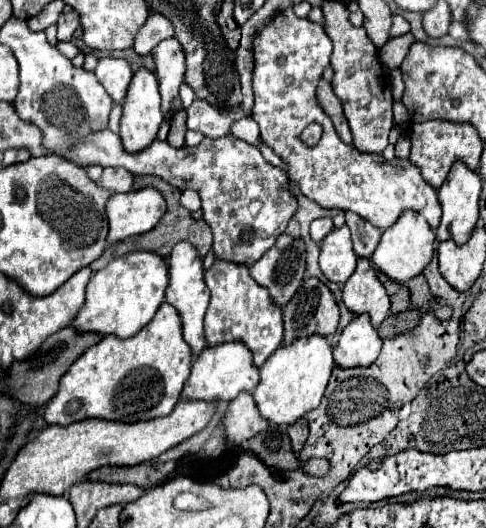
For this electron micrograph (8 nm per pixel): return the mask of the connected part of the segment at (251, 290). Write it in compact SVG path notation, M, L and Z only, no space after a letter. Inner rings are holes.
M217 258L205 272L205 282L211 290L211 302L205 314L205 338L209 346L241 340L253 352L255 366L261 366L283 342L281 308L273 306L273 298L269 298L269 292L251 278L245 264L233 264Z

